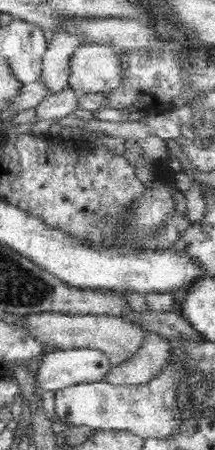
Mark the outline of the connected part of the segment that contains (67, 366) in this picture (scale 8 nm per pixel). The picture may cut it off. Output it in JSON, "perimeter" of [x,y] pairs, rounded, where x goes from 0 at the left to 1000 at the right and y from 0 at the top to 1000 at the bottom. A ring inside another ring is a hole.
{"perimeter":[[[447,776],[223,782],[186,800],[172,860],[279,867],[330,856],[484,847],[526,816],[507,793]]]}

